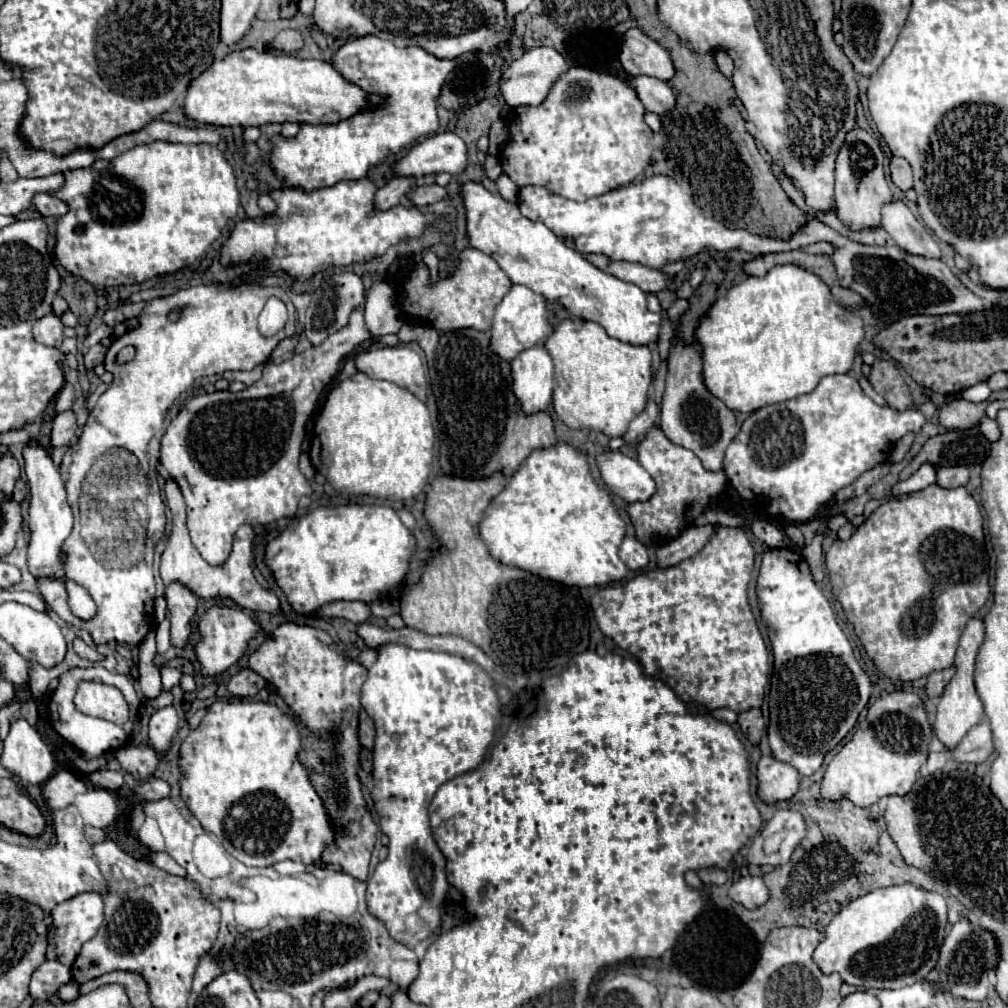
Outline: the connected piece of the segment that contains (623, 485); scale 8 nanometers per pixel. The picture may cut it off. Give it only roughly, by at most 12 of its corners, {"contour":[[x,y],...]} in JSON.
{"contour":[[603,452],[595,462],[625,502],[649,500],[655,482],[635,458]]}

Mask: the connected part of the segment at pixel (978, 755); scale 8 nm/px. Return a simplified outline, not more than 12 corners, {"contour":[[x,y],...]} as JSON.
{"contour":[[983,720],[949,754],[955,762],[985,762],[993,754]]}

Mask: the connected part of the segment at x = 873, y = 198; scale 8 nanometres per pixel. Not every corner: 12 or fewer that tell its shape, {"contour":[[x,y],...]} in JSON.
{"contour":[[861,128],[837,156],[833,200],[851,230],[893,202],[879,140]]}

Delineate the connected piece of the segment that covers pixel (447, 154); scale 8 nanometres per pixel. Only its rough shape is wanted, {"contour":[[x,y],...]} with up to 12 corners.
{"contour":[[453,134],[415,144],[391,176],[467,168],[467,146]]}

